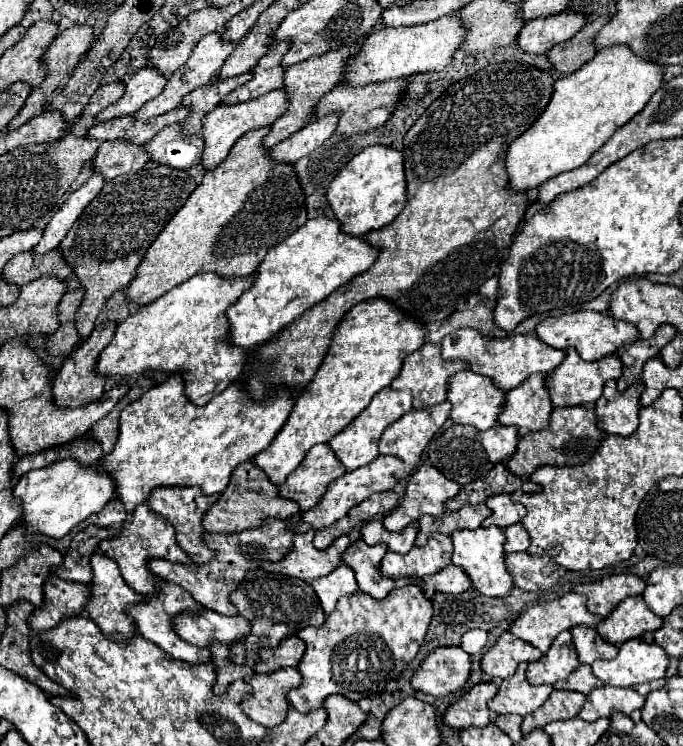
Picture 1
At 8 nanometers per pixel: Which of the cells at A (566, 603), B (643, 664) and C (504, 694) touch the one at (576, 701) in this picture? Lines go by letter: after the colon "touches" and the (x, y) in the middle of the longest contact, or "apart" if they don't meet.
A: apart
B: apart
C: touches (540, 706)

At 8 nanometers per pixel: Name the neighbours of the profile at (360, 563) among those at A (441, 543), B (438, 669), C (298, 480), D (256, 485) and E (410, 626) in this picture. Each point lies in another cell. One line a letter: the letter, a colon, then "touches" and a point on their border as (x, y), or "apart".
A: touches (381, 571)
B: apart
C: apart
D: apart
E: touches (375, 597)

